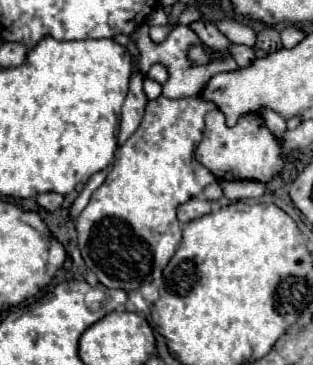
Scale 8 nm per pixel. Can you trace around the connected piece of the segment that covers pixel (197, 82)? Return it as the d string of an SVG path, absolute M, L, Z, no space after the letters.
M141 24L141 26L131 34L131 40L137 44L137 48L139 48L139 52L141 52L141 54L139 54L139 72L141 72L141 74L147 74L149 66L155 64L155 62L161 62L161 64L167 66L169 80L163 84L163 94L165 94L167 98L195 96L195 94L199 94L199 92L205 88L205 84L207 84L213 76L217 76L217 74L221 74L221 72L239 70L237 62L235 62L231 56L225 58L225 60L213 60L213 62L209 62L209 64L205 64L205 66L195 66L195 64L191 64L189 58L187 58L187 50L189 50L193 44L199 44L201 40L197 38L197 34L195 34L189 26L177 26L177 28L169 34L169 38L167 38L163 44L153 44L151 38L149 38L149 26L147 26L147 24Z

